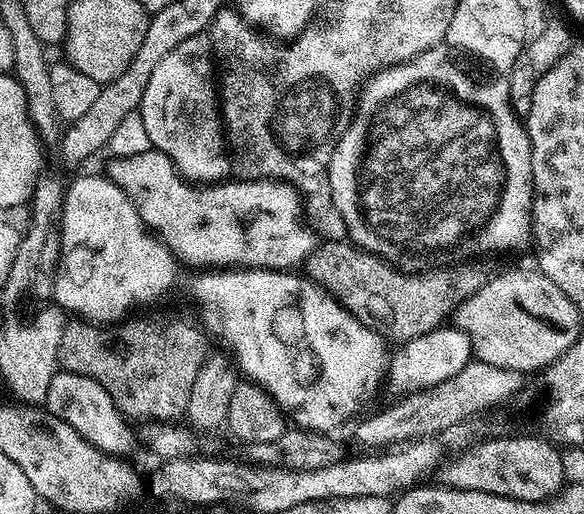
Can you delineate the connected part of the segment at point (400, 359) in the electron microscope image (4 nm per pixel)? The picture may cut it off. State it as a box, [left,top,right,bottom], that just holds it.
[385,326,473,394]

